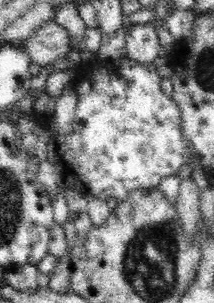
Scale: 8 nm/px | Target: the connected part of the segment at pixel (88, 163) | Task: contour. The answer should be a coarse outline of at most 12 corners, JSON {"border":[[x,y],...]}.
{"border":[[153,62],[84,64],[70,135],[19,116],[36,179],[123,201],[194,153]]}

